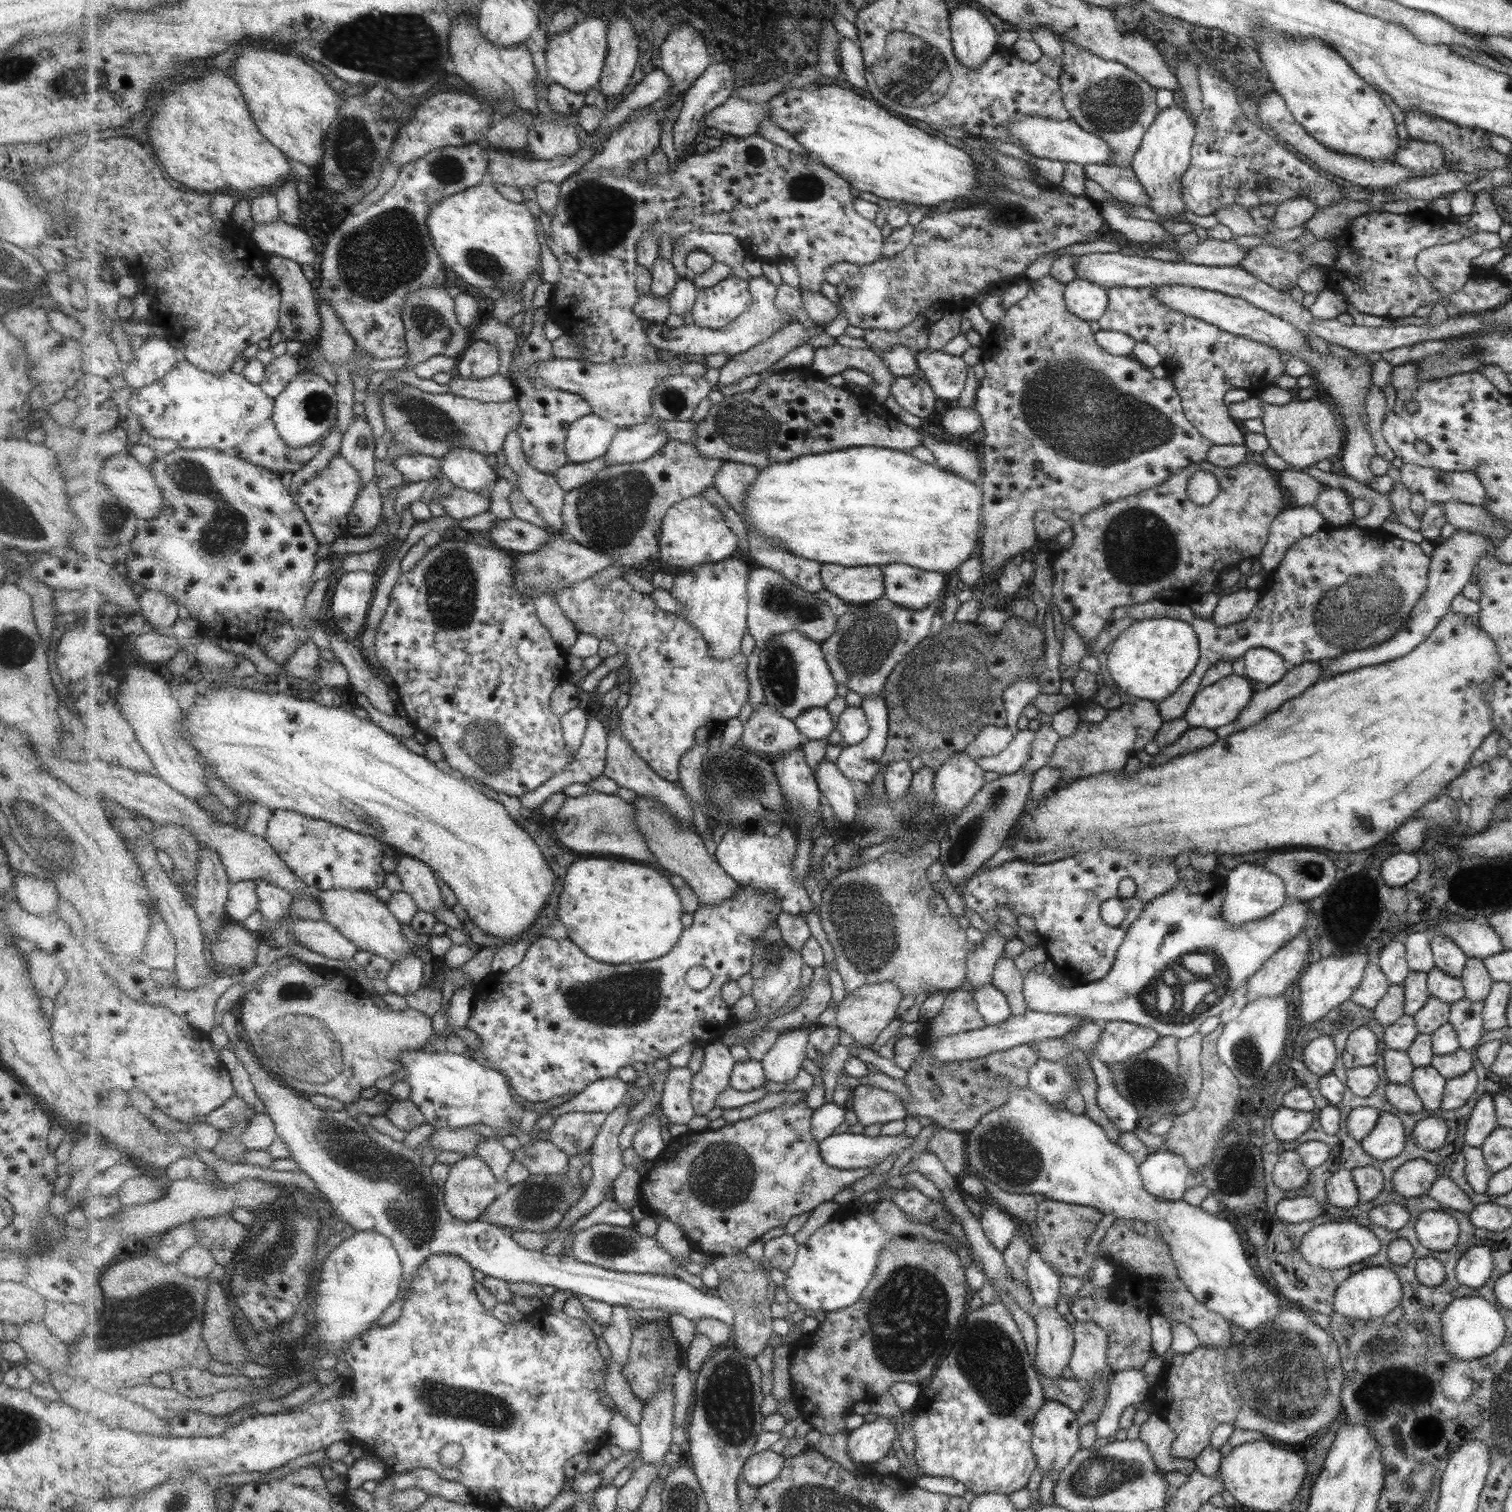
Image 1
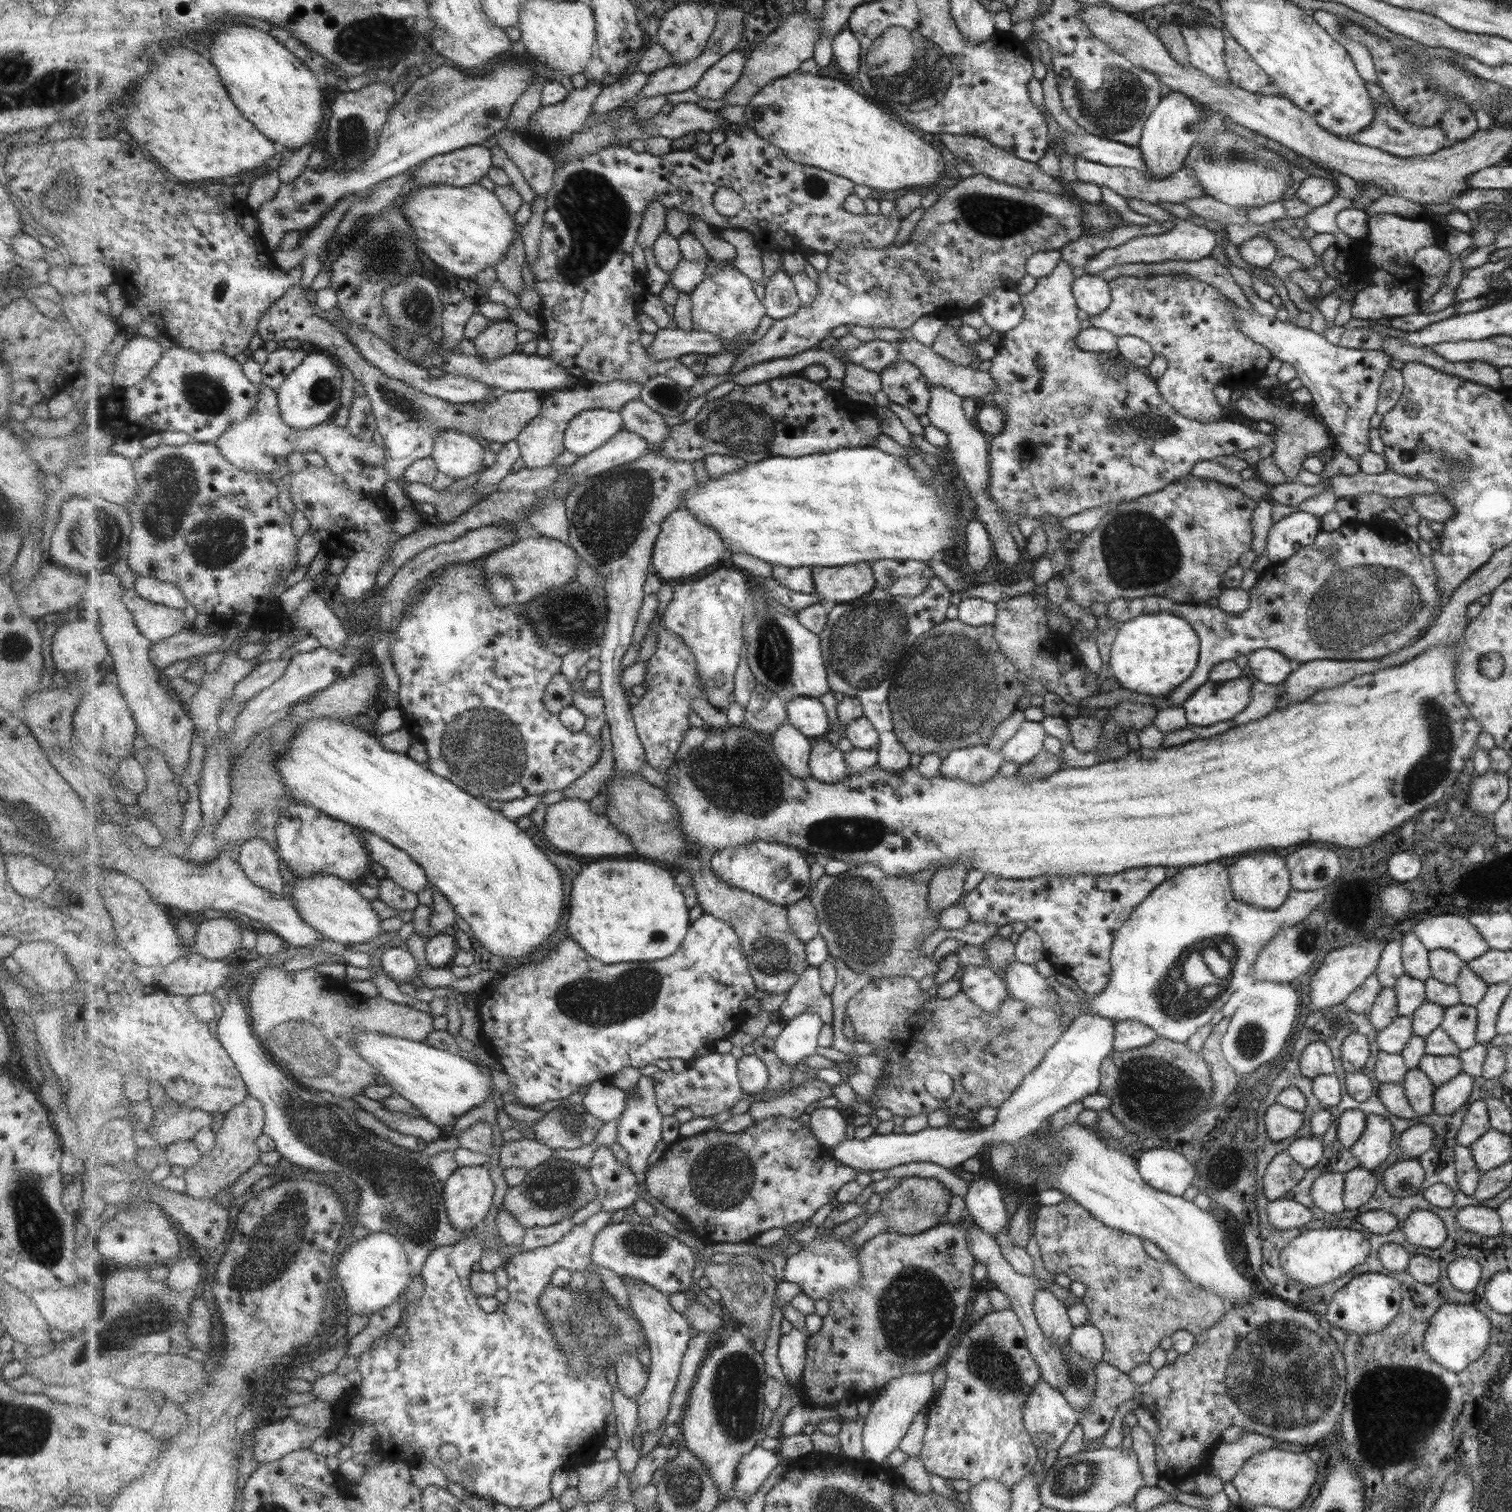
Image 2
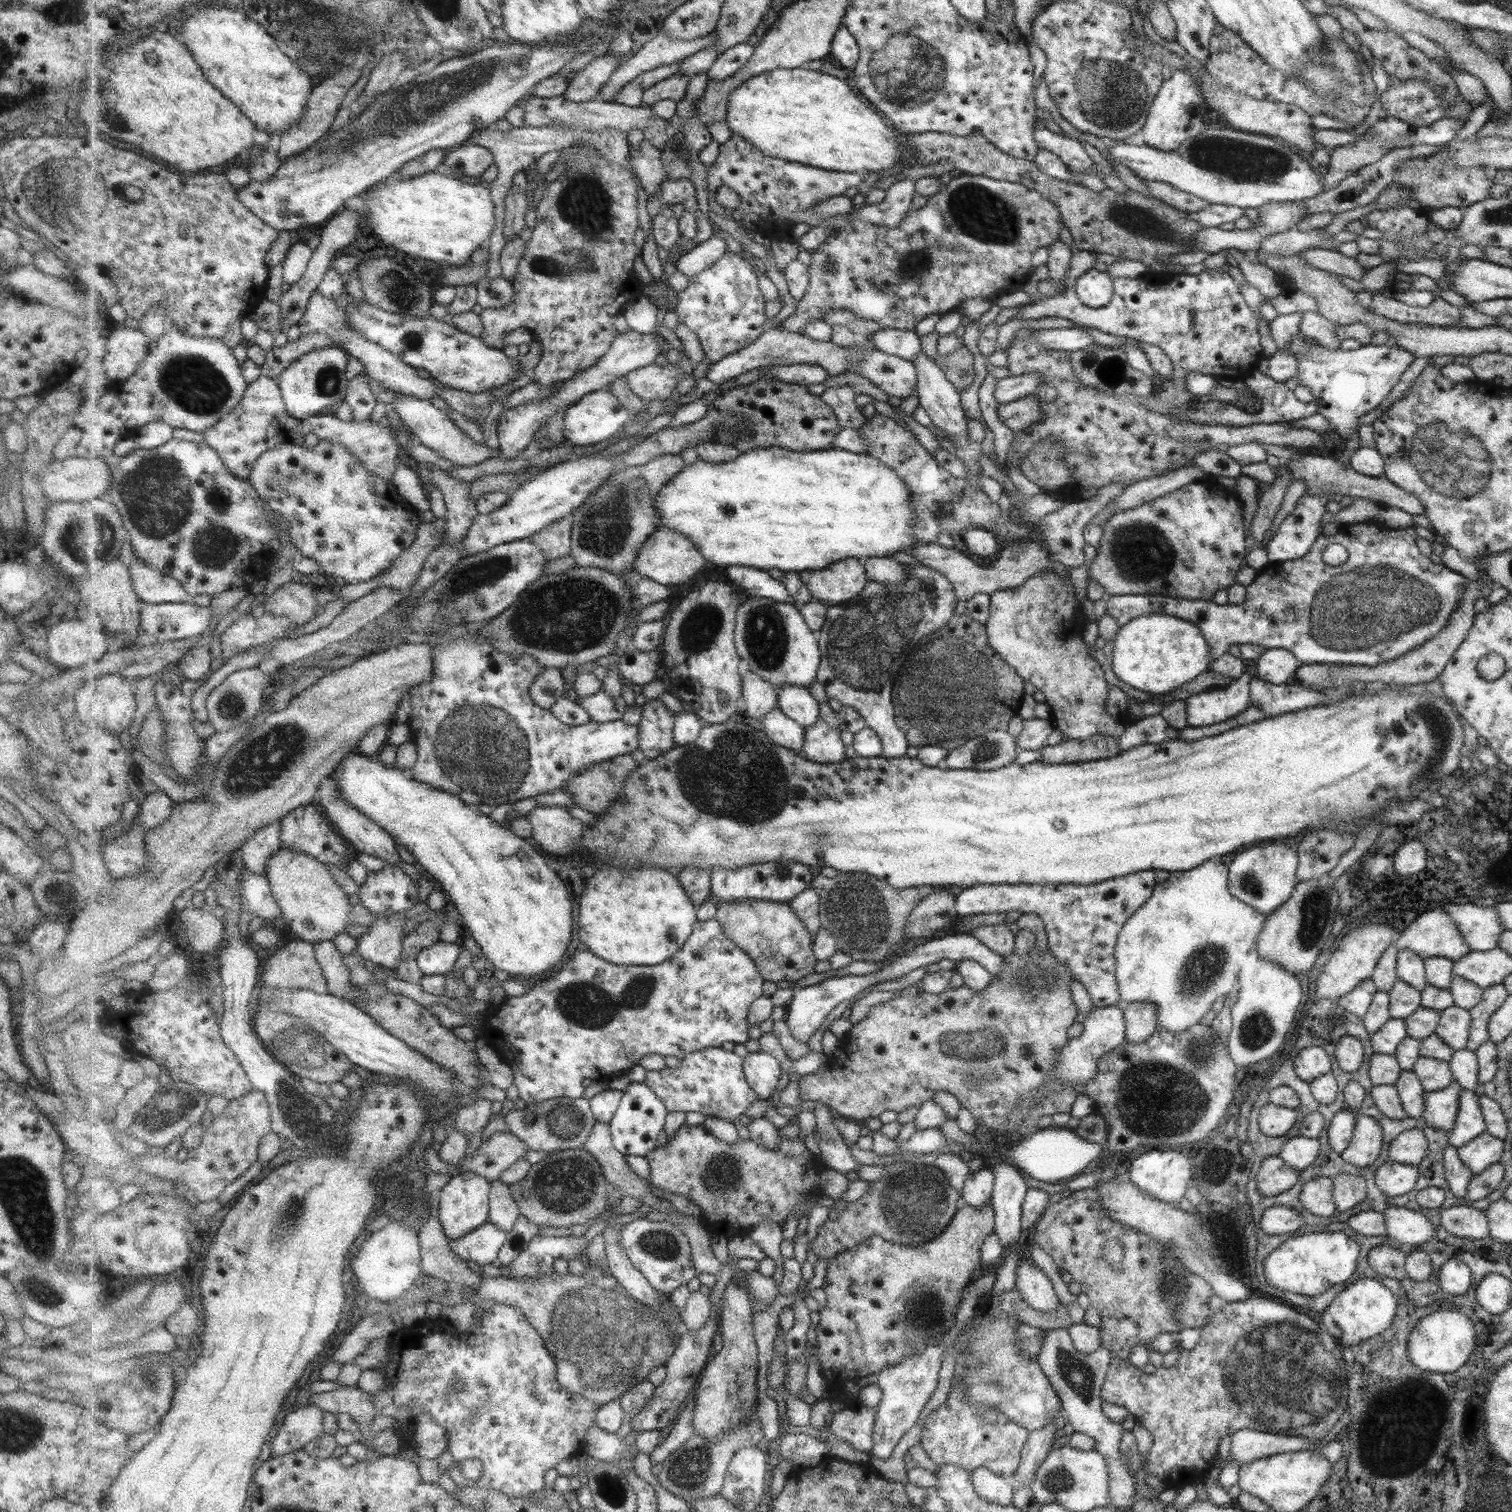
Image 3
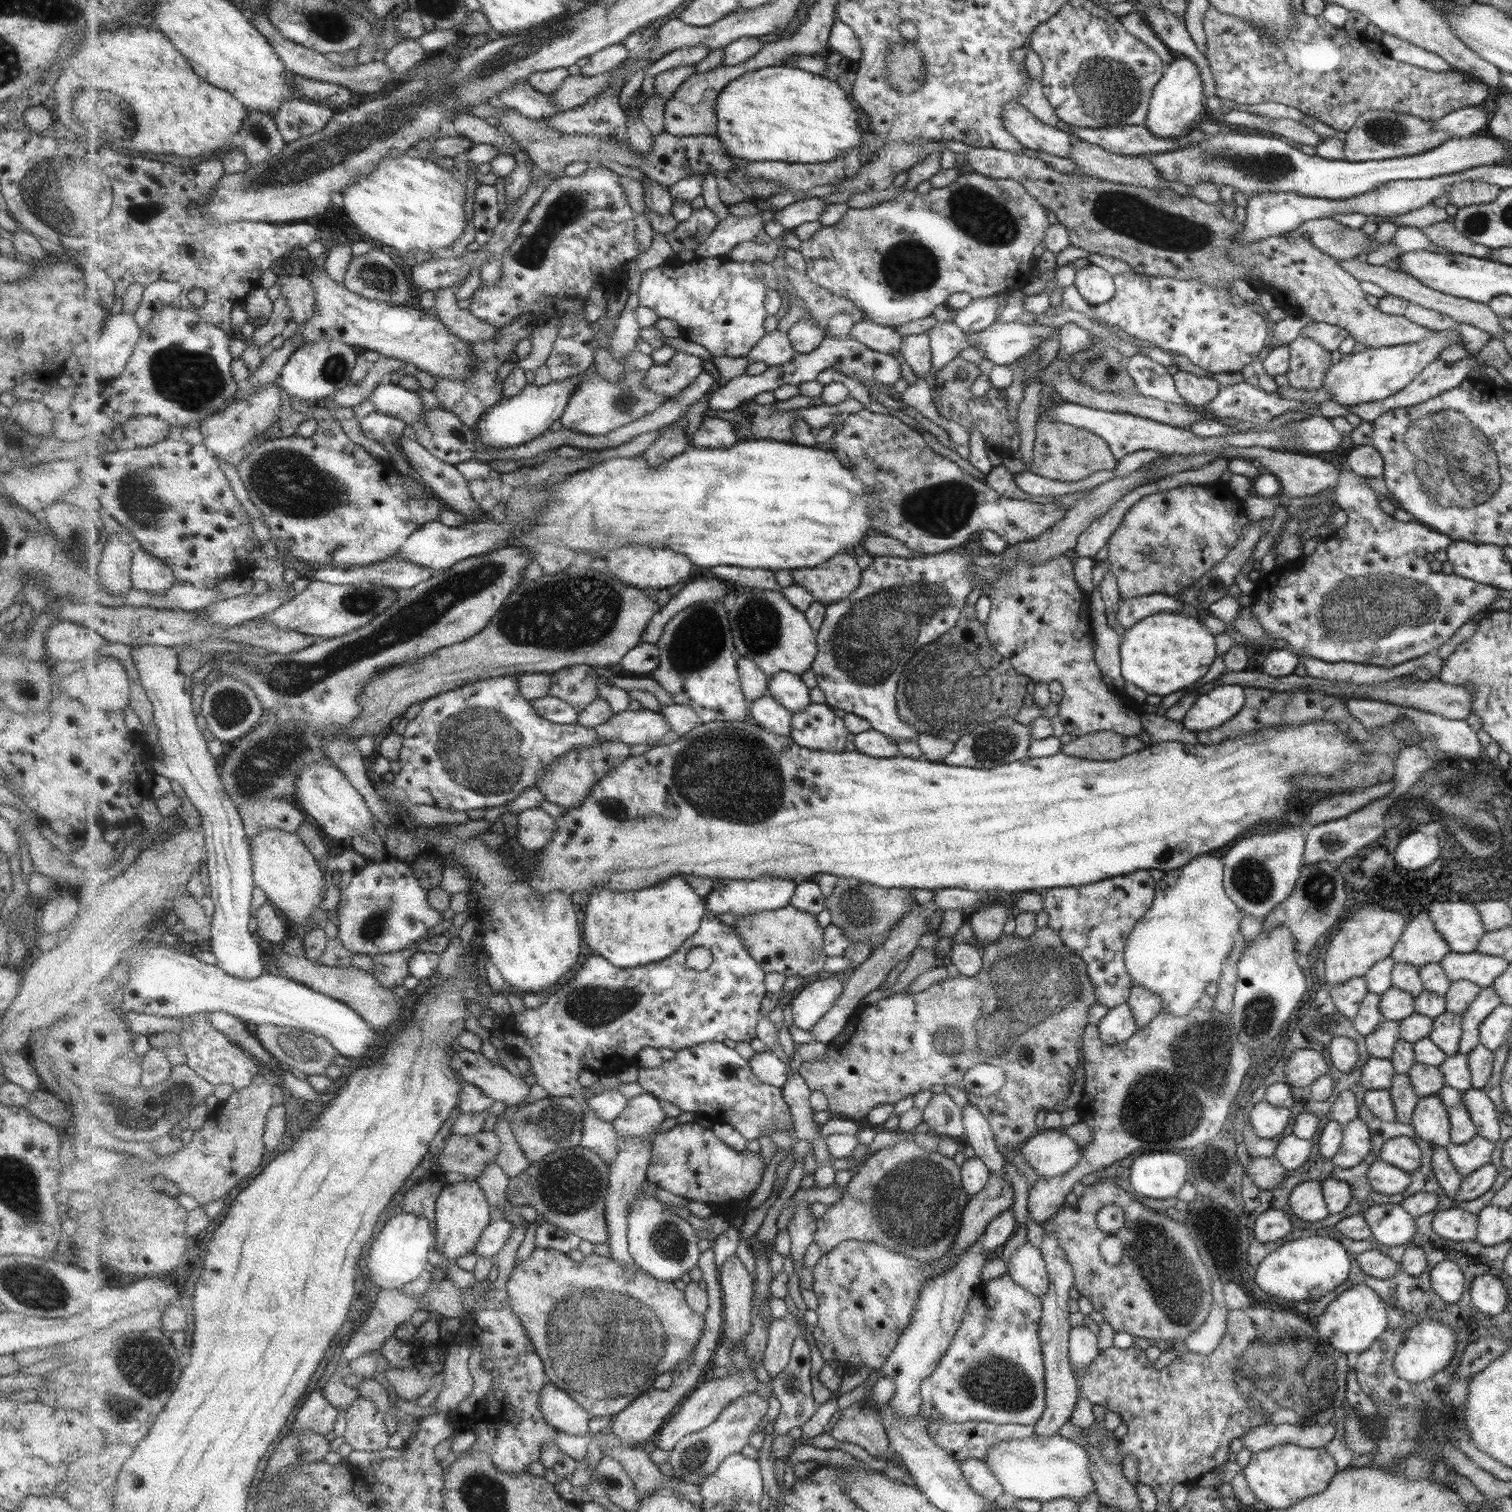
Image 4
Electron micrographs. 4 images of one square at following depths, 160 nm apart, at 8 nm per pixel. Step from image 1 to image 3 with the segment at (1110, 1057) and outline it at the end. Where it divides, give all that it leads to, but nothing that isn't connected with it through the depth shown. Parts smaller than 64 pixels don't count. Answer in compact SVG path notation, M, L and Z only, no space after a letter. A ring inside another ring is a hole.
M1130 1002L1122 1006L1126 1021L1125 1040L1144 1041L1156 1027L1156 1009L1148 1002Z

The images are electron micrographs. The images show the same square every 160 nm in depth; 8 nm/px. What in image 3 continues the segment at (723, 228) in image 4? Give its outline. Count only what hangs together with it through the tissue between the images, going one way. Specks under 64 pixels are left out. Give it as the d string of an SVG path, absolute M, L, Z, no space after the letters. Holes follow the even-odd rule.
M712 236L705 242L694 246L694 249L684 254L677 264L677 269L688 278L695 276L703 269L709 268L728 252L727 242L719 236Z

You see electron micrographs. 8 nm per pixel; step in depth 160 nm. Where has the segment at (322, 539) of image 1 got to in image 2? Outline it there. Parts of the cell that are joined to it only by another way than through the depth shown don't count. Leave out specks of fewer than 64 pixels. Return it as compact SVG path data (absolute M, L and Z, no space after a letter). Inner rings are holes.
M261 384L259 392L259 402L255 404L254 409L244 421L232 424L227 431L218 438L216 445L225 455L225 458L239 467L239 470L245 470L253 473L271 473L278 467L278 458L289 456L291 452L299 451L303 454L310 450L319 453L334 471L348 484L348 489L361 493L362 495L380 494L386 487L387 482L392 480L388 473L386 464L388 463L386 450L384 446L378 446L374 441L366 441L358 436L351 434L351 431L345 426L337 426L332 421L318 424L313 428L297 430L291 428L283 420L277 390Z

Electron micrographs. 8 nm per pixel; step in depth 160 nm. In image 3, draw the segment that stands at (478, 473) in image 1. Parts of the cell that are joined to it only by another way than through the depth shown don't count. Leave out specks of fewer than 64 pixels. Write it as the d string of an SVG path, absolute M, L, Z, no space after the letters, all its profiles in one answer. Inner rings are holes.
M397 393L397 400L392 403L392 406L399 414L402 422L408 425L408 428L418 436L422 444L444 459L456 464L455 468L458 466L475 466L475 464L481 464L489 458L500 458L504 454L504 450L500 446L491 449L490 445L473 440L448 417L446 411L435 408L429 400L421 400L417 396Z

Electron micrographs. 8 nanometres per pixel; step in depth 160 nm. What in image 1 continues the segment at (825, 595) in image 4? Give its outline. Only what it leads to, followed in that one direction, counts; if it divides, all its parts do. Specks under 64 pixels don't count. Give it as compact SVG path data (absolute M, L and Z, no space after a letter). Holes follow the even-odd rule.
M823 564L822 574L826 590L845 603L871 603L886 595L885 573L880 566Z

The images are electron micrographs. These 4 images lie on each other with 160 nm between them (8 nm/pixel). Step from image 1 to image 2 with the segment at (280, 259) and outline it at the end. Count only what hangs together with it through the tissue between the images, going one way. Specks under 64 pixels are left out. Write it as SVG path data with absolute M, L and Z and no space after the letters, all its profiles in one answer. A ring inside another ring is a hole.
M296 284L287 294L274 302L266 315L259 321L259 332L263 340L298 339L320 346L327 353L340 360L362 382L366 396L374 407L378 432L382 435L387 455L387 470L390 477L401 481L404 473L411 465L431 458L434 451L435 437L447 429L455 429L473 436L481 436L485 440L505 444L515 440L523 429L537 418L540 409L546 404L547 396L555 393L547 390L522 390L518 392L502 392L494 402L485 402L484 408L473 404L451 404L436 397L419 392L416 388L387 376L382 370L373 366L360 353L356 346L327 319L317 316L309 300L303 295L303 284Z

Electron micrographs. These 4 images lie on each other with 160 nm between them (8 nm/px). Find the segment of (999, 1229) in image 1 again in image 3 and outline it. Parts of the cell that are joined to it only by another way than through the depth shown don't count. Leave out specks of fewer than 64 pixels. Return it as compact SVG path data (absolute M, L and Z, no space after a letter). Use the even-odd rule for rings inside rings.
M989 1168L969 1171L961 1188L963 1202L971 1208L981 1208L990 1202L994 1175Z

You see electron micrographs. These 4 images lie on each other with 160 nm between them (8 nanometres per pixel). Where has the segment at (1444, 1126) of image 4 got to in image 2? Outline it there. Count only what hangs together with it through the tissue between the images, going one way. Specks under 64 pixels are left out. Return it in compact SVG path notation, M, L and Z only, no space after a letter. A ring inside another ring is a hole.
M1461 1072L1457 1077L1437 1087L1432 1097L1432 1112L1439 1116L1457 1112L1467 1103L1473 1082L1471 1076Z

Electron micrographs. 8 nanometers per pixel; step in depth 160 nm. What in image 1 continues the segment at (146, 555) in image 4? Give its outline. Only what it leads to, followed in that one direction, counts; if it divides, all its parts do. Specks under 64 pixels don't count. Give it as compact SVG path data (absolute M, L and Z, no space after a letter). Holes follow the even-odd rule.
M145 589L139 600L141 614L151 624L153 630L173 626L179 620L178 601L167 592Z

